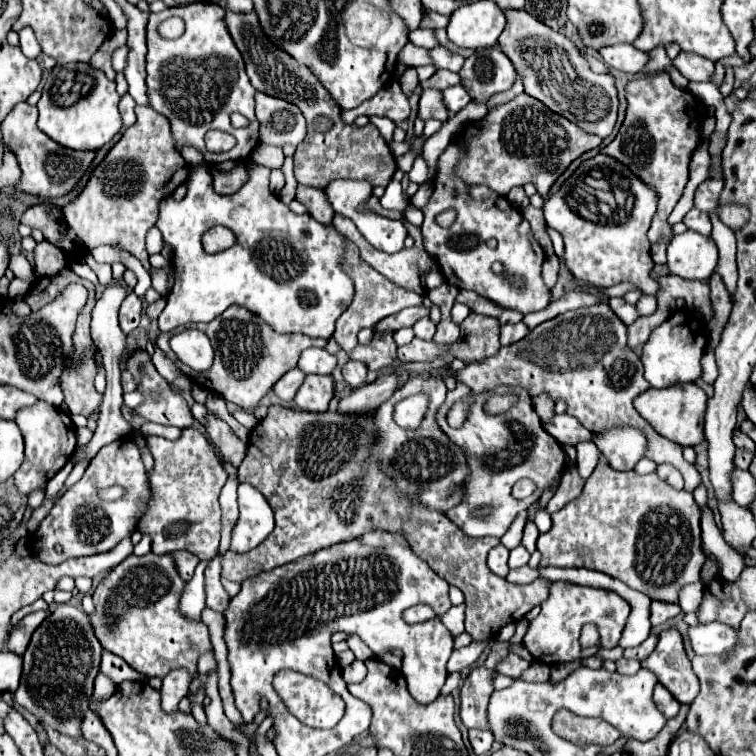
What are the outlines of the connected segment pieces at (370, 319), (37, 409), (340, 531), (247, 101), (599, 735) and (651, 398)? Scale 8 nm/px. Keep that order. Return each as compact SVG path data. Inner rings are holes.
M348 242L346 272L354 278L354 288L356 288L356 292L354 292L354 300L352 300L352 304L348 306L348 310L336 320L336 332L334 332L336 342L338 342L340 348L346 350L346 352L350 352L350 350L358 344L356 334L358 334L362 328L372 328L372 326L378 324L382 318L386 318L386 316L390 316L390 314L396 314L396 312L402 310L402 308L418 306L418 304L420 304L420 296L418 296L418 294L396 286L394 282L390 282L388 278L384 278L382 274L378 274L374 268L366 266L366 264L360 260L360 254L358 254L358 250L356 250L356 246L354 246L352 242Z
M42 400L36 404L18 410L16 422L22 430L24 442L26 442L26 456L22 466L14 474L14 486L18 488L20 494L28 496L34 490L40 490L46 486L46 482L70 460L70 456L76 450L76 440L74 438L74 424L68 414L64 414L60 408L54 408Z
M270 406L268 408L268 426L266 418L252 430L252 440L248 444L248 454L238 466L240 482L248 482L262 492L268 504L274 510L276 528L272 534L254 550L246 554L226 552L222 558L222 576L234 582L242 582L252 578L264 570L272 570L276 566L294 562L306 554L314 554L322 548L330 548L340 542L350 542L364 536L370 530L386 530L402 534L412 548L412 552L428 562L432 570L442 576L448 584L458 586L466 598L466 632L474 640L486 640L500 632L508 622L522 620L534 606L542 604L548 596L548 580L534 580L530 584L512 584L506 578L500 578L490 572L486 564L486 554L500 544L498 538L466 538L466 534L444 514L434 514L430 510L418 510L418 506L410 506L410 502L402 502L398 494L394 494L394 486L366 462L366 442L370 442L370 434L374 434L372 418L346 418L346 414L338 412L322 412L310 414L294 408Z
M194 2L188 6L166 8L160 14L150 14L146 24L148 56L146 56L146 84L150 106L166 116L172 126L172 136L176 150L184 146L194 146L202 152L208 164L218 164L226 160L246 160L258 146L258 120L254 116L254 86L250 84L244 62L234 46L226 24L224 10L214 2ZM170 16L180 16L186 22L186 32L176 40L166 40L160 36L158 26ZM230 114L244 114L250 124L246 128L232 128ZM208 130L224 130L232 134L238 144L222 154L212 154L204 146L204 134Z
M560 710L552 720L552 730L578 746L586 744L612 744L618 738L618 730L600 718L582 718L568 710Z
M694 382L672 384L668 388L660 388L660 390L650 388L634 400L634 406L640 412L640 416L646 418L658 434L662 434L668 440L674 440L682 446L696 446L696 444L704 442L706 404L708 404L706 392L700 386L696 386Z

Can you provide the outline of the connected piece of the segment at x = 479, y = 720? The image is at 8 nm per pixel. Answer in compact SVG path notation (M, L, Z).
M480 666L480 668L474 668L464 680L462 692L460 692L460 718L466 728L488 730L486 706L494 690L492 678L494 678L494 672Z

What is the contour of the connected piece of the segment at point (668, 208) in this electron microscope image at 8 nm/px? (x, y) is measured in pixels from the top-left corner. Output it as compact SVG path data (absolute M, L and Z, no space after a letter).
M666 72L630 80L626 84L626 102L628 108L620 132L608 146L602 148L602 154L628 166L634 176L656 190L658 210L648 230L650 242L664 236L672 238L672 230L666 220L684 194L690 174L690 160L702 142L702 124L708 118L708 110L690 92L674 86Z

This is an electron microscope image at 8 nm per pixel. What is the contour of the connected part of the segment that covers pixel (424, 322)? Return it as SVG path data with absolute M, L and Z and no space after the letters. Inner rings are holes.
M430 316L420 318L412 328L414 328L414 334L416 334L418 338L422 338L422 340L432 340L432 336L434 336L434 332L436 332L436 324L430 320Z

